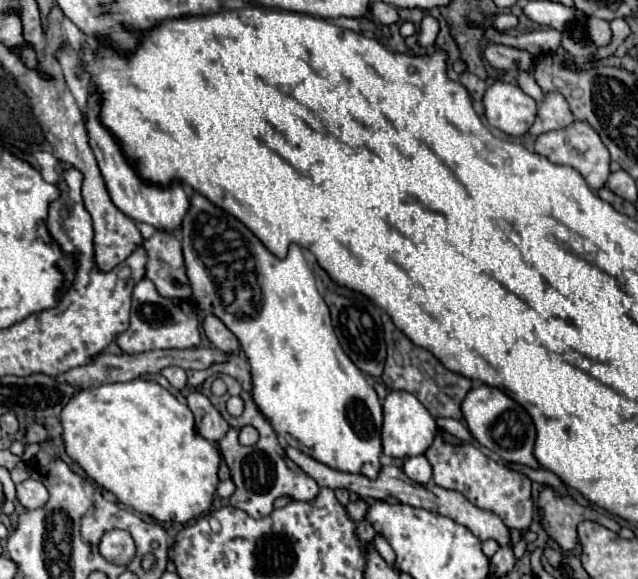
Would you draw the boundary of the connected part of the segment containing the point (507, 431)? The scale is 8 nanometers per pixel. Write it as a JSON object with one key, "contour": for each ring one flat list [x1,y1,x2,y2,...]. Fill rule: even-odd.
{"contour":[[479,385,467,393,463,401,463,415,465,423,469,425,471,435,495,457,501,457,511,463,539,467,537,459,533,457,533,443,535,443,535,425,529,413,511,397,507,397,501,389]]}

